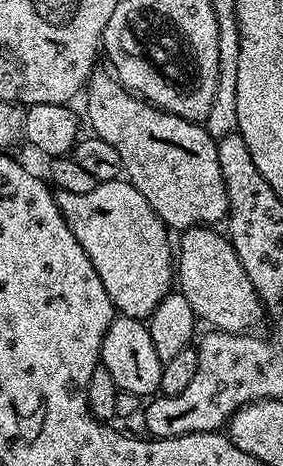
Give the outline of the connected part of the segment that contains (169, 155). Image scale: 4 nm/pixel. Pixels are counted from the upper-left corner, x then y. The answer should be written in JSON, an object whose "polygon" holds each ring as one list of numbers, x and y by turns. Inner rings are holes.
{"polygon":[[93,69,86,87,88,103,84,110,92,125,91,133,118,152,126,181,142,192,146,204,173,231,223,223,228,216,228,197,222,168,218,168,217,139,211,138,201,123,150,105,104,70]]}

